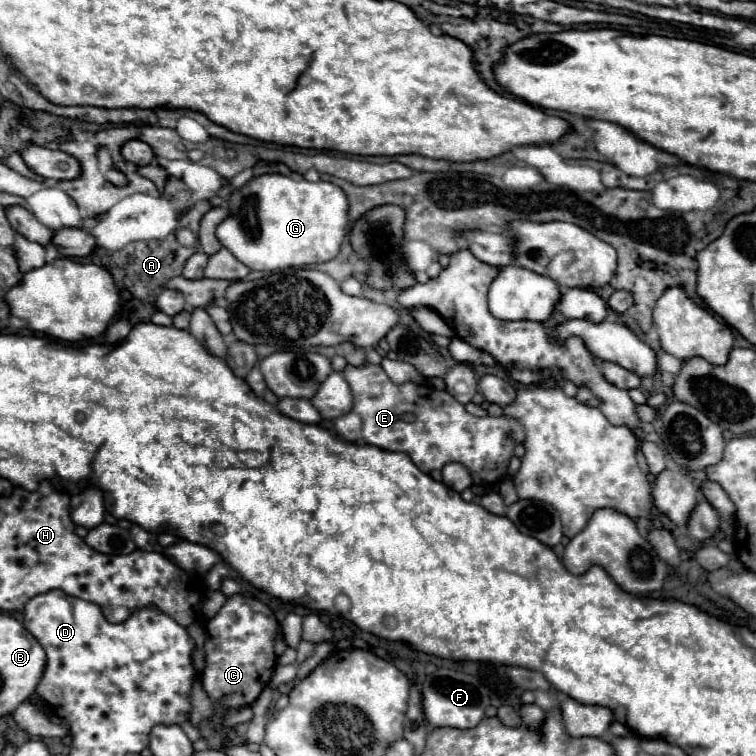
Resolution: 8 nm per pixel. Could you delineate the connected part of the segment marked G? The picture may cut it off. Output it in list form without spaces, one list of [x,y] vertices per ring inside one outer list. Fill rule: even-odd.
[[[278,173],[258,175],[244,187],[232,191],[230,199],[226,201],[226,209],[228,217],[218,225],[216,237],[240,263],[252,271],[284,271],[290,267],[330,261],[338,255],[348,225],[348,201],[344,191],[328,181],[310,183],[298,173],[290,176]]]

